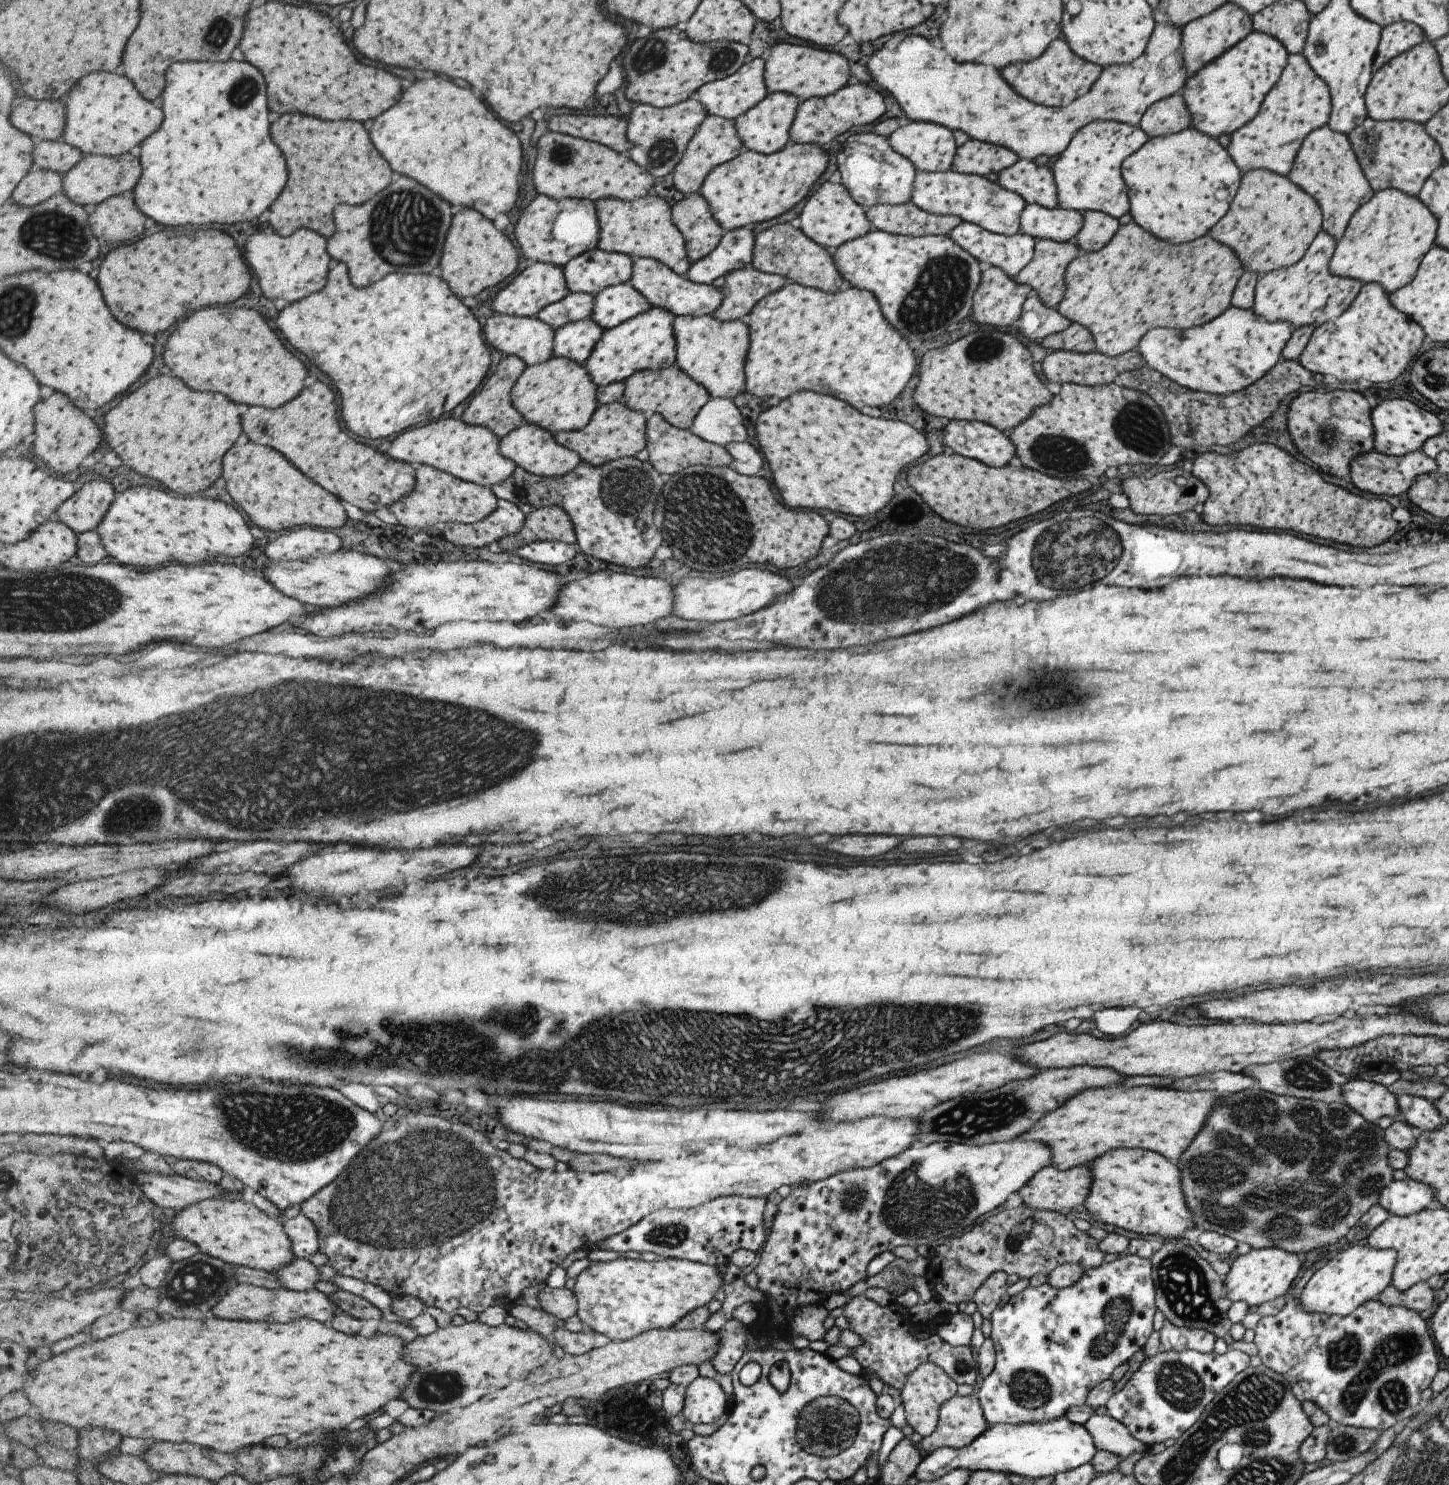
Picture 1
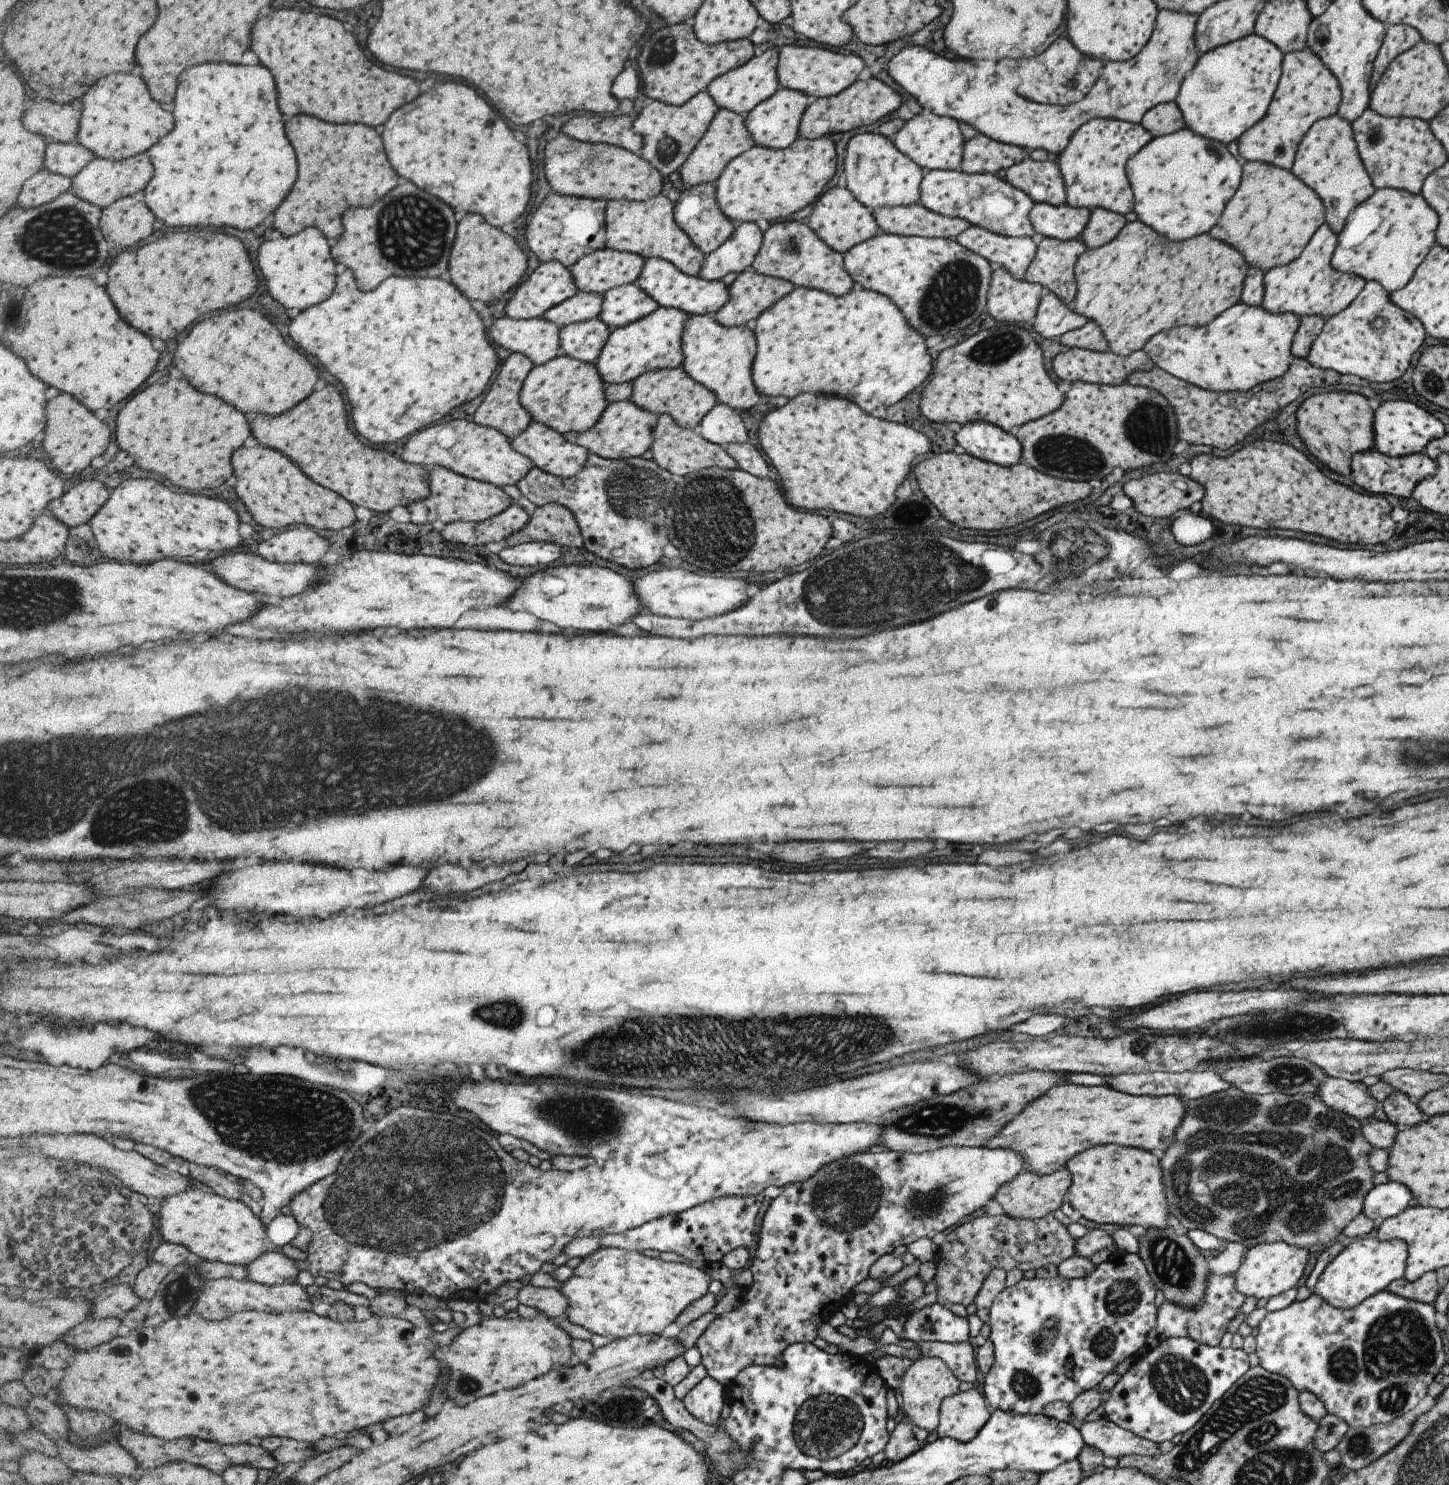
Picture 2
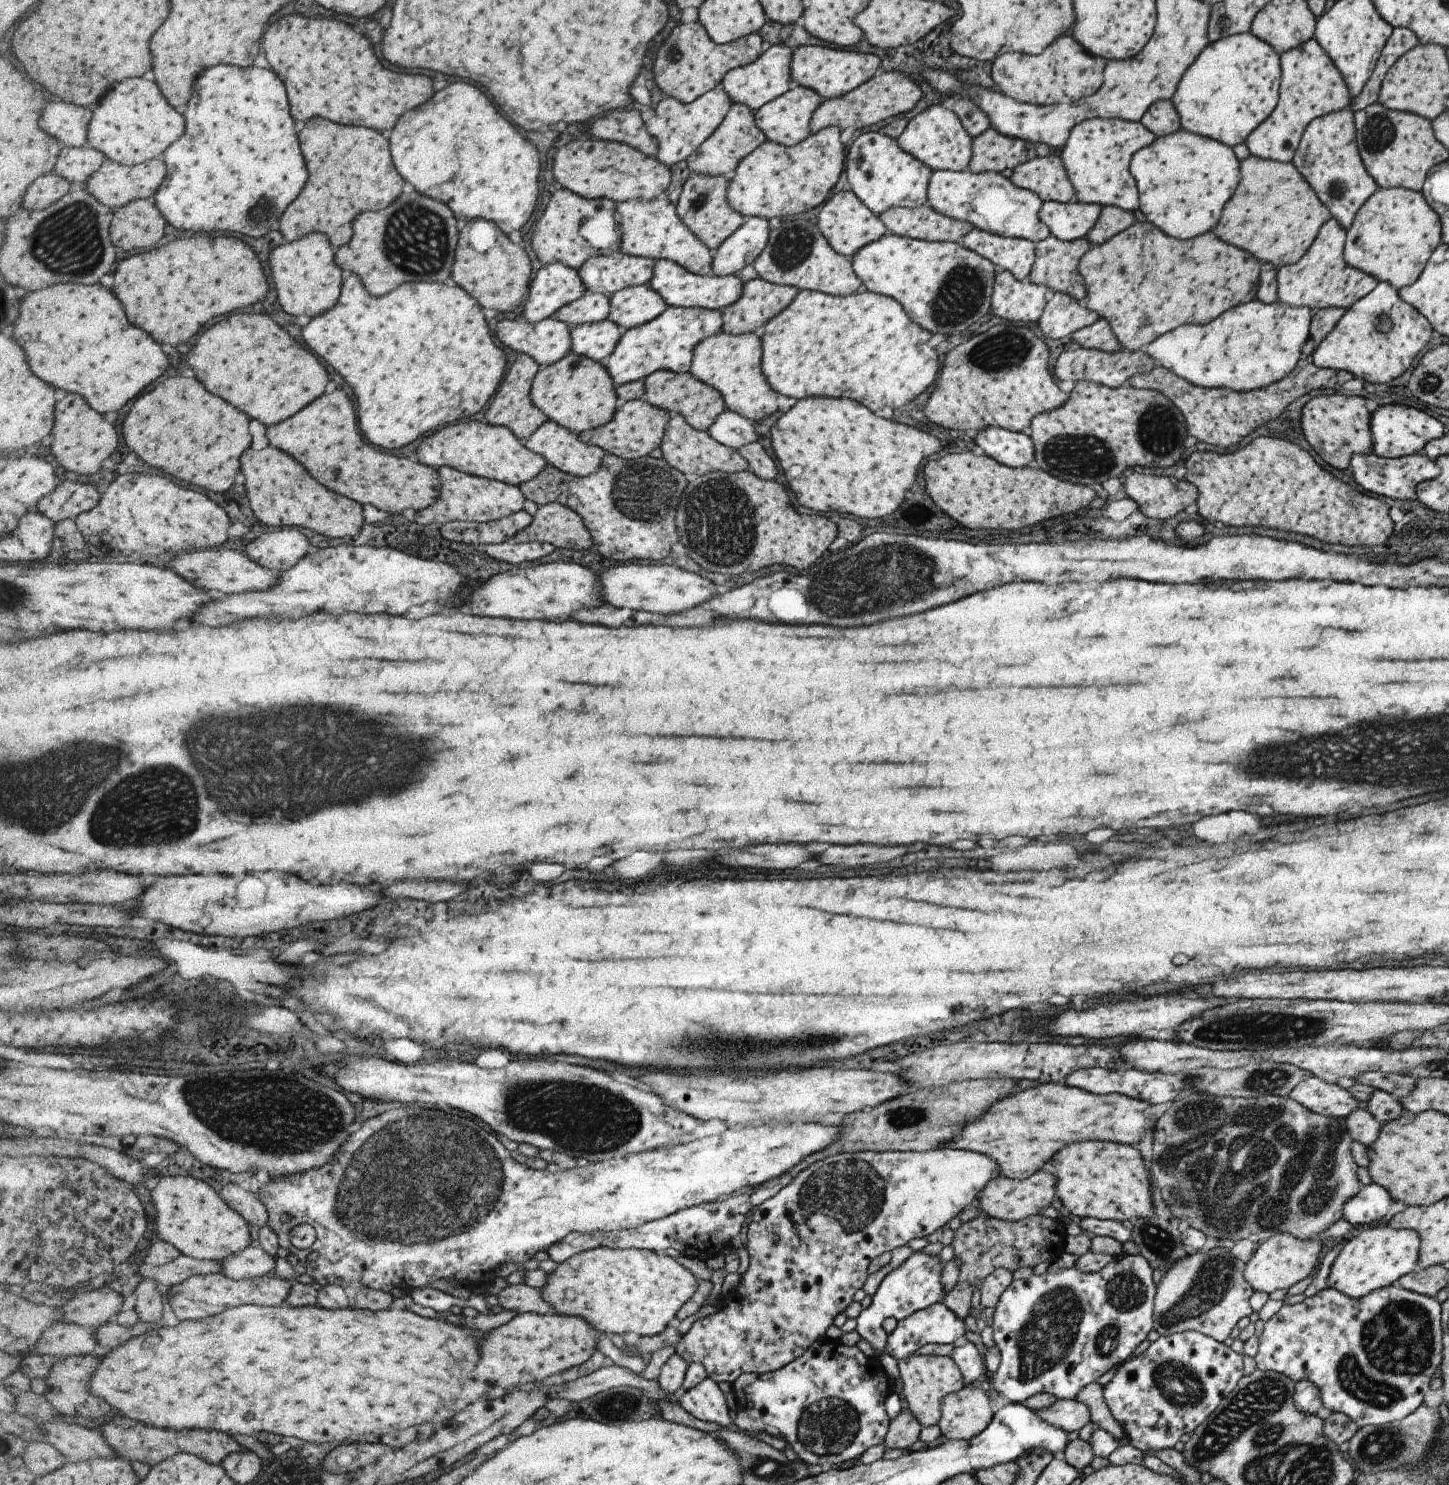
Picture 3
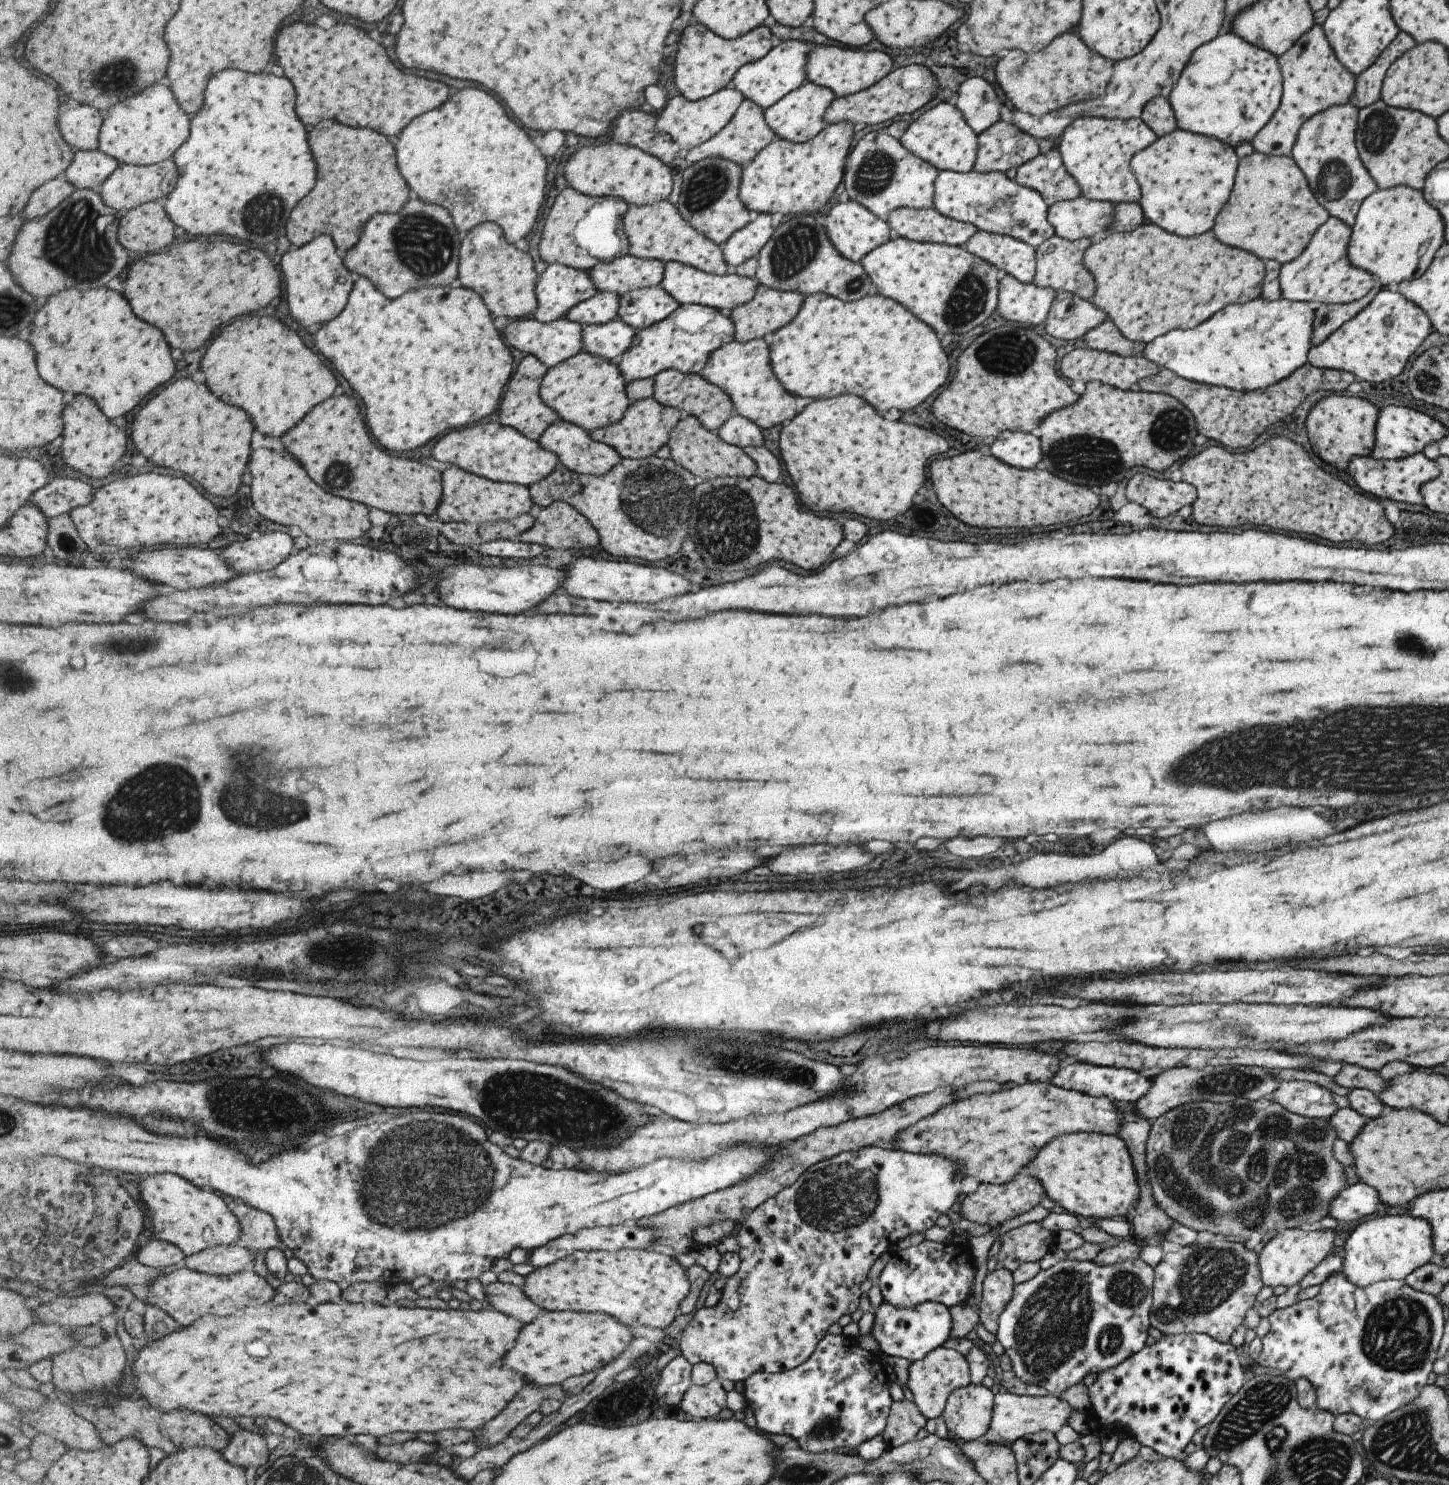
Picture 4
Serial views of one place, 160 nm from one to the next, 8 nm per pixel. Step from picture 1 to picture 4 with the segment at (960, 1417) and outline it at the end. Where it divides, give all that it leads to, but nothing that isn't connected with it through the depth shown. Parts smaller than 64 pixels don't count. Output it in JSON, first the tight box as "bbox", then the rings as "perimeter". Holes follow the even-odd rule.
{"bbox":[940,1383,995,1441],"perimeter":[[[970,1383],[947,1396],[940,1418],[950,1437],[959,1441],[982,1439],[990,1424],[995,1391]]]}

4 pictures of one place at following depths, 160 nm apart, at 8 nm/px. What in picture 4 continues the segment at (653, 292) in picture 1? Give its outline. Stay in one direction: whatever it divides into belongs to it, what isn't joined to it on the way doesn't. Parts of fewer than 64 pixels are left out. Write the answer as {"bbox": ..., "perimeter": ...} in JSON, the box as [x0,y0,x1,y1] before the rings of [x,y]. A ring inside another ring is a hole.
{"bbox":[659,261,759,313],"perimeter":[[[671,261],[666,264],[666,276],[659,286],[665,288],[681,305],[704,305],[730,313],[736,307],[754,299],[759,284],[754,279],[745,278],[739,274],[729,272],[725,275],[715,275],[681,264],[681,262]]]}

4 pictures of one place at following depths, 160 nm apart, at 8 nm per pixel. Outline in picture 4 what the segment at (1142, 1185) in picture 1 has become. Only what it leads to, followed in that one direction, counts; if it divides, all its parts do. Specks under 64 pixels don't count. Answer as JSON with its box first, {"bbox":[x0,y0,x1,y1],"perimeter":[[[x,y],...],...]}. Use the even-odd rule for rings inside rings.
{"bbox":[1026,1132,1139,1222],"perimeter":[[[1079,1132],[1057,1136],[1049,1140],[1026,1167],[1057,1209],[1083,1222],[1115,1216],[1126,1218],[1139,1198],[1131,1156],[1116,1135]]]}

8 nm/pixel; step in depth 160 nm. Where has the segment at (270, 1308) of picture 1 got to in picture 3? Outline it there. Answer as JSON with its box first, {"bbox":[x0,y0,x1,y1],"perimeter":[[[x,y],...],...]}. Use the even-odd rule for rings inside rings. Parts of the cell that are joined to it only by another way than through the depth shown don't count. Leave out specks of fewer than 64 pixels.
{"bbox":[164,1273,293,1322],"perimeter":[[[222,1273],[205,1276],[192,1276],[189,1280],[164,1290],[164,1295],[172,1308],[172,1311],[181,1322],[183,1320],[202,1320],[223,1314],[227,1308],[237,1308],[247,1305],[259,1305],[263,1307],[283,1306],[285,1298],[291,1292],[293,1282],[281,1280],[272,1276],[253,1278],[253,1280],[237,1281]]]}

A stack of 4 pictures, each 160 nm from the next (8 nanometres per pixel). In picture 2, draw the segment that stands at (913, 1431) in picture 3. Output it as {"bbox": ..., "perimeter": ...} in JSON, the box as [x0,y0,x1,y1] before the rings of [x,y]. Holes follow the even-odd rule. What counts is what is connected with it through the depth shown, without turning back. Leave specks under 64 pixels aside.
{"bbox":[883,1419,919,1463],"perimeter":[[[907,1419],[895,1424],[895,1429],[888,1435],[887,1445],[883,1450],[885,1462],[899,1463],[919,1449],[919,1442],[913,1436],[914,1429]]]}

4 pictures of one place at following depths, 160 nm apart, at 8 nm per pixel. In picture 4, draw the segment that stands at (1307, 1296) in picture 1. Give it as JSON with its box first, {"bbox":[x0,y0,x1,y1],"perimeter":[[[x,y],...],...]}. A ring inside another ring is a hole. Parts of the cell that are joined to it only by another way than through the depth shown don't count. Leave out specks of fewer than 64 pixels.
{"bbox":[1340,1213,1431,1288],"perimeter":[[[1407,1213],[1399,1216],[1375,1216],[1353,1228],[1345,1240],[1343,1252],[1340,1271],[1351,1285],[1365,1288],[1369,1284],[1388,1279],[1401,1281],[1409,1272],[1431,1260],[1431,1228],[1427,1220],[1413,1218]]]}

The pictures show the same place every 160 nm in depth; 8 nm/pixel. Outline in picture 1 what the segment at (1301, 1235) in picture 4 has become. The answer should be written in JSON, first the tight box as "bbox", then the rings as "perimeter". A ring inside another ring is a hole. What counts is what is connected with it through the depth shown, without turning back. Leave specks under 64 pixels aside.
{"bbox":[1223,1248,1300,1307],"perimeter":[[[1281,1248],[1250,1249],[1247,1254],[1237,1256],[1231,1262],[1229,1271],[1223,1278],[1224,1295],[1231,1303],[1243,1301],[1248,1307],[1259,1307],[1265,1302],[1283,1296],[1300,1268],[1299,1258]]]}

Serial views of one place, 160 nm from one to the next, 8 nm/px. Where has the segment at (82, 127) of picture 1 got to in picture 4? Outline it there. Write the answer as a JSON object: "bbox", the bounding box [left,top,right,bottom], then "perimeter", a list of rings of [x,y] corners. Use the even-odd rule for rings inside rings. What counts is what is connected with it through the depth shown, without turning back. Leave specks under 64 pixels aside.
{"bbox":[99,86,191,166],"perimeter":[[[151,86],[145,92],[141,92],[139,96],[117,104],[115,108],[111,108],[107,118],[103,122],[102,132],[99,134],[99,150],[113,156],[119,160],[120,164],[144,166],[155,165],[159,162],[169,160],[191,136],[191,118],[189,114],[179,106],[175,94],[171,92],[171,88],[167,86]]]}

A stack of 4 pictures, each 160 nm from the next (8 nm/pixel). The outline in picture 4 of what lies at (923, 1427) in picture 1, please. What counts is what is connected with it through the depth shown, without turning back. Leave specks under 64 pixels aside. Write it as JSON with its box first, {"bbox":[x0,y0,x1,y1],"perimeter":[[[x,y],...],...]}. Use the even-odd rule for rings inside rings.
{"bbox":[905,1346,969,1420],"perimeter":[[[939,1346],[923,1356],[921,1360],[911,1362],[907,1368],[905,1386],[911,1392],[910,1399],[915,1404],[915,1408],[926,1420],[940,1417],[947,1396],[950,1396],[955,1388],[965,1387],[969,1384],[969,1370],[964,1356],[949,1348]]]}

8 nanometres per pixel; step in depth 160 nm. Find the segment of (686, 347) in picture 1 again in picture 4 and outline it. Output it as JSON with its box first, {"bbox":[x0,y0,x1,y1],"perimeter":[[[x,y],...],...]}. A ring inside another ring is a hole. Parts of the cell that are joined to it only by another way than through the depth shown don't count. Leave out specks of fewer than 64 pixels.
{"bbox":[700,338,813,429],"perimeter":[[[762,338],[725,344],[707,360],[700,375],[729,394],[736,414],[746,417],[763,429],[771,428],[773,424],[781,424],[783,420],[794,419],[797,412],[803,411],[803,406],[807,407],[809,402],[813,402],[811,398],[797,398],[782,388],[781,382],[771,372],[767,344]]]}

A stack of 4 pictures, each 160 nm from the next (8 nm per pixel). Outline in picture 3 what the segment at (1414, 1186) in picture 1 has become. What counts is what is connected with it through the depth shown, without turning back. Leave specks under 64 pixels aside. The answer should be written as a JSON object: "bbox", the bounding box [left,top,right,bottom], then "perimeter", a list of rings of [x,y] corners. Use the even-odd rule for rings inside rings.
{"bbox":[1343,1184,1393,1227],"perimeter":[[[1379,1184],[1361,1185],[1359,1192],[1343,1204],[1343,1219],[1363,1227],[1381,1224],[1387,1219],[1391,1203],[1393,1198]]]}

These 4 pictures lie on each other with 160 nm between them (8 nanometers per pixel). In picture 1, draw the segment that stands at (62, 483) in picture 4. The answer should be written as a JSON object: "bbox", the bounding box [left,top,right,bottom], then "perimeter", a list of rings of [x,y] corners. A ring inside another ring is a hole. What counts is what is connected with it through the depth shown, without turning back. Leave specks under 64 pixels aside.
{"bbox":[56,478,118,534],"perimeter":[[[85,478],[85,482],[82,480],[82,485],[79,490],[67,501],[61,508],[59,508],[56,518],[67,524],[69,528],[73,529],[77,534],[83,534],[85,532],[97,531],[99,524],[106,519],[107,512],[110,511],[111,504],[114,504],[115,500],[118,498],[118,493],[115,492],[113,484],[109,482],[101,481],[88,481]]]}

